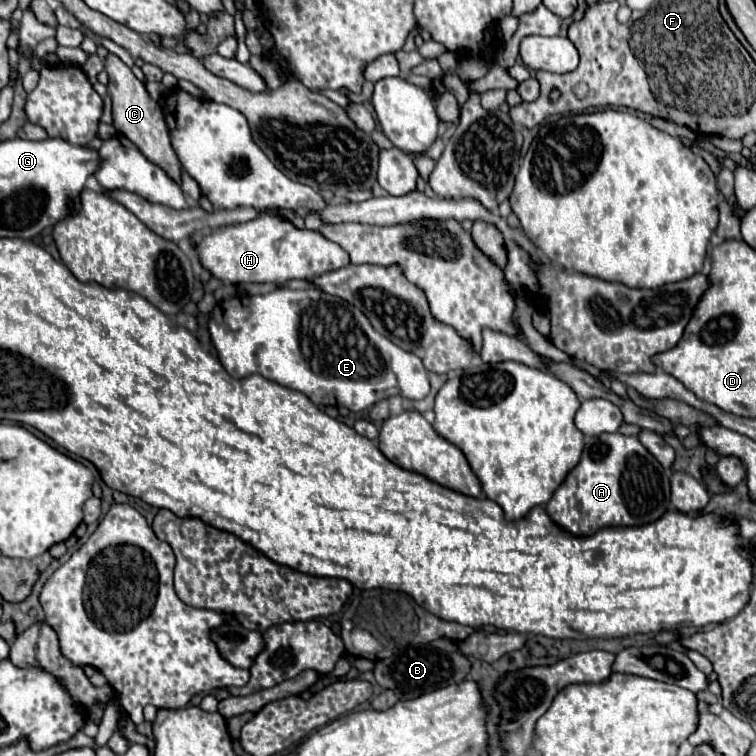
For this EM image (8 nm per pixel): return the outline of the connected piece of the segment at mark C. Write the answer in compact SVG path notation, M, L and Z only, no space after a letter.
M115 55L105 59L105 71L109 73L109 93L113 99L113 125L117 133L125 135L131 143L139 147L139 151L155 165L159 165L177 185L181 185L181 163L171 145L171 135L165 125L163 109L157 101L153 101L145 89L145 85L131 73L131 69Z

